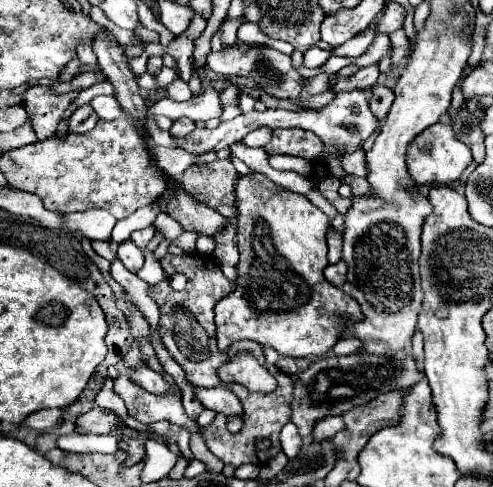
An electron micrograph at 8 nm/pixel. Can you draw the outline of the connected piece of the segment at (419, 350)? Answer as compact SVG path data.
M416 331L412 337L412 354L417 362L424 359L423 335L420 331Z

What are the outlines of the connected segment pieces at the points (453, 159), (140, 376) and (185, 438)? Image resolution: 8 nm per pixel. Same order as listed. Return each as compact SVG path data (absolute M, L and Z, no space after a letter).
M435 123L427 127L427 131L423 131L423 135L417 135L411 141L411 147L407 147L407 169L411 179L419 185L449 185L461 177L471 161L473 157L469 147L455 139L453 127L449 123Z
M139 365L135 369L135 373L131 375L131 381L149 393L155 393L155 395L161 395L163 391L167 391L167 383L163 381L163 377L159 373L151 371L147 365Z
M181 429L179 435L177 435L177 445L179 445L179 449L181 449L181 453L183 453L183 457L185 457L187 461L193 459L193 453L191 453L191 449L189 449L189 437L191 437L191 433L189 433L187 429Z

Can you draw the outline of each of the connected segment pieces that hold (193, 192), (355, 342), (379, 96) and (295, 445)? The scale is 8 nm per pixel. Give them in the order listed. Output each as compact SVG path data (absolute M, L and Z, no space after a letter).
M221 159L205 165L187 167L183 173L181 185L191 197L219 211L223 217L237 217L235 177L237 177L237 171L233 163L227 159Z
M347 335L343 339L339 339L339 343L331 349L329 355L351 355L357 353L363 347L363 343L359 343L359 339L355 339L355 335Z
M377 85L377 87L371 87L371 99L369 99L369 105L371 105L371 111L373 115L383 121L387 117L387 111L391 107L391 103L395 101L395 93L389 89L389 87L383 87L383 85Z
M291 421L283 427L279 441L281 441L281 449L283 449L283 453L285 453L287 457L291 457L291 459L297 457L303 439L301 439L301 435L297 433L297 427L295 427Z

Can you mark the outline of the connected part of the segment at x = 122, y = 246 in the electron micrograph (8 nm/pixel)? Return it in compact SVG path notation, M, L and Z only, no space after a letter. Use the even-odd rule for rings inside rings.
M131 239L119 243L119 251L117 251L117 257L123 261L123 265L129 269L129 271L139 271L143 267L143 251L135 247L135 243L131 243Z

